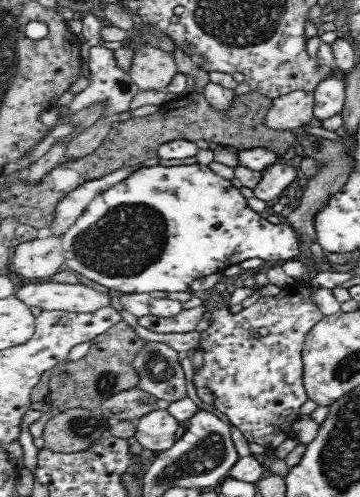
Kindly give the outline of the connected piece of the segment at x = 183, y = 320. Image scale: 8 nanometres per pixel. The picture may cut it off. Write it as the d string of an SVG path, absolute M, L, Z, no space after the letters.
M202 303L194 308L183 309L179 314L172 317L165 318L147 314L147 316L141 316L138 322L141 326L161 334L187 334L187 332L195 331L195 326L203 320L203 316L207 312L207 305Z

